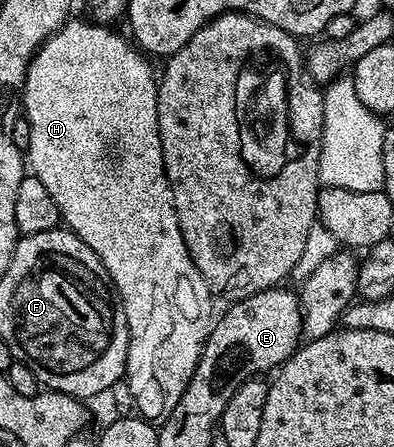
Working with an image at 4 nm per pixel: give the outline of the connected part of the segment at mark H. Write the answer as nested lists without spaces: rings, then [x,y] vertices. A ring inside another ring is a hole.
[[[90,19],[75,20],[68,20],[67,24],[60,27],[36,51],[35,56],[27,65],[27,78],[21,94],[21,109],[25,114],[25,120],[29,123],[29,147],[25,150],[25,157],[29,162],[30,172],[37,179],[41,179],[41,183],[45,183],[45,191],[53,199],[53,203],[57,203],[62,224],[77,234],[95,252],[97,259],[101,259],[109,279],[115,285],[115,289],[119,293],[119,300],[123,302],[127,330],[129,331],[125,386],[127,385],[132,399],[135,400],[134,412],[145,421],[159,423],[164,417],[170,415],[173,407],[177,407],[181,395],[185,395],[185,387],[197,367],[199,356],[203,354],[203,347],[207,343],[207,336],[211,334],[213,324],[213,316],[211,317],[213,294],[208,289],[203,276],[197,271],[197,267],[185,247],[185,239],[181,235],[181,227],[175,210],[175,200],[171,194],[171,184],[167,182],[167,172],[163,166],[159,120],[157,119],[159,86],[156,70],[155,73],[151,70],[150,63],[152,64],[152,62],[126,36],[123,38],[121,34],[114,33],[114,28],[100,25]],[[67,73],[92,73],[95,76],[95,81],[70,81],[67,78]]]

